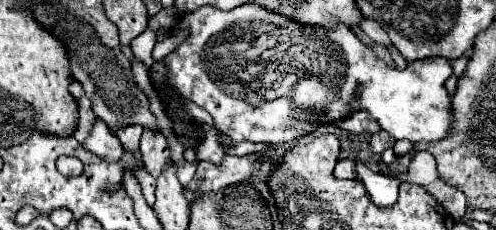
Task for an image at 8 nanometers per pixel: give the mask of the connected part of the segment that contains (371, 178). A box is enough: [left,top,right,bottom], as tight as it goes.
[357,161,401,207]

